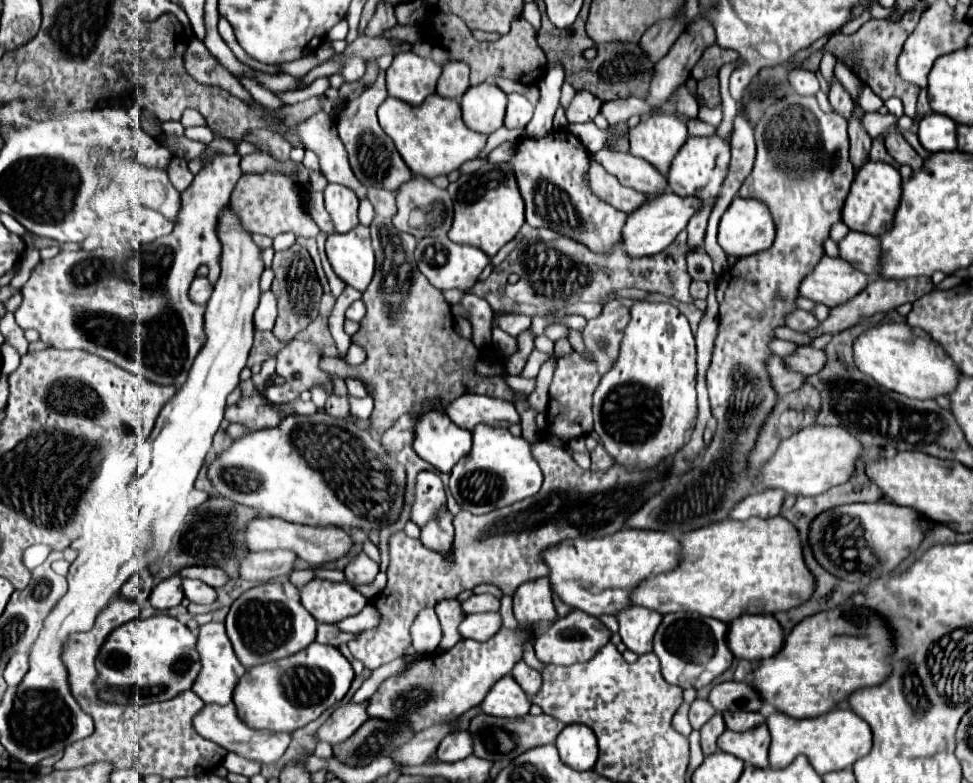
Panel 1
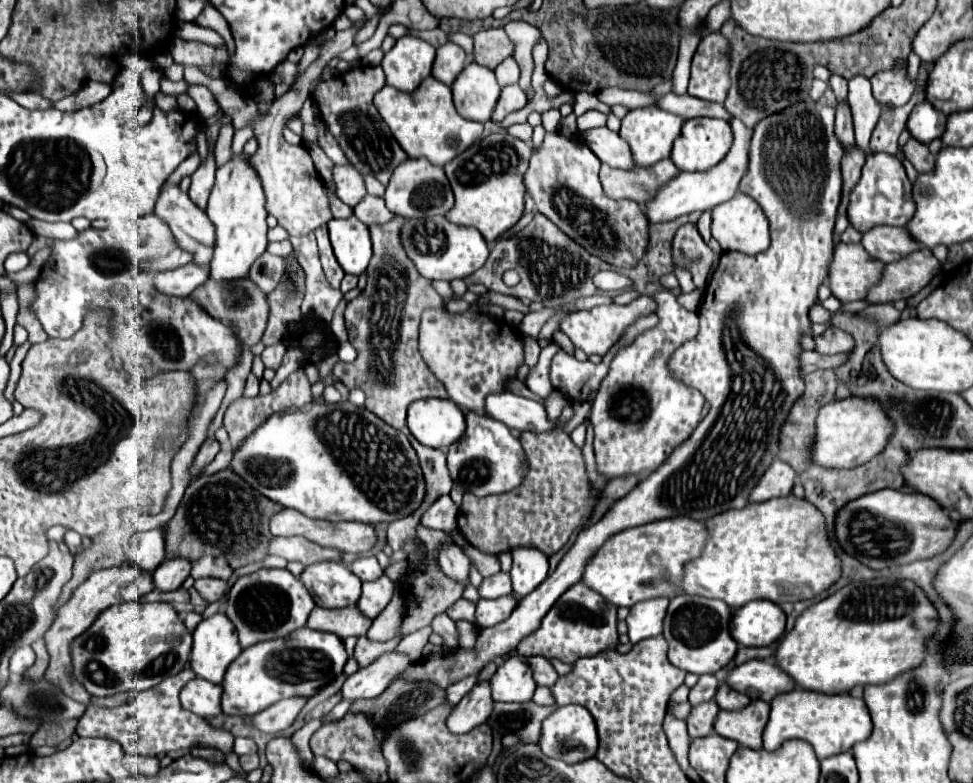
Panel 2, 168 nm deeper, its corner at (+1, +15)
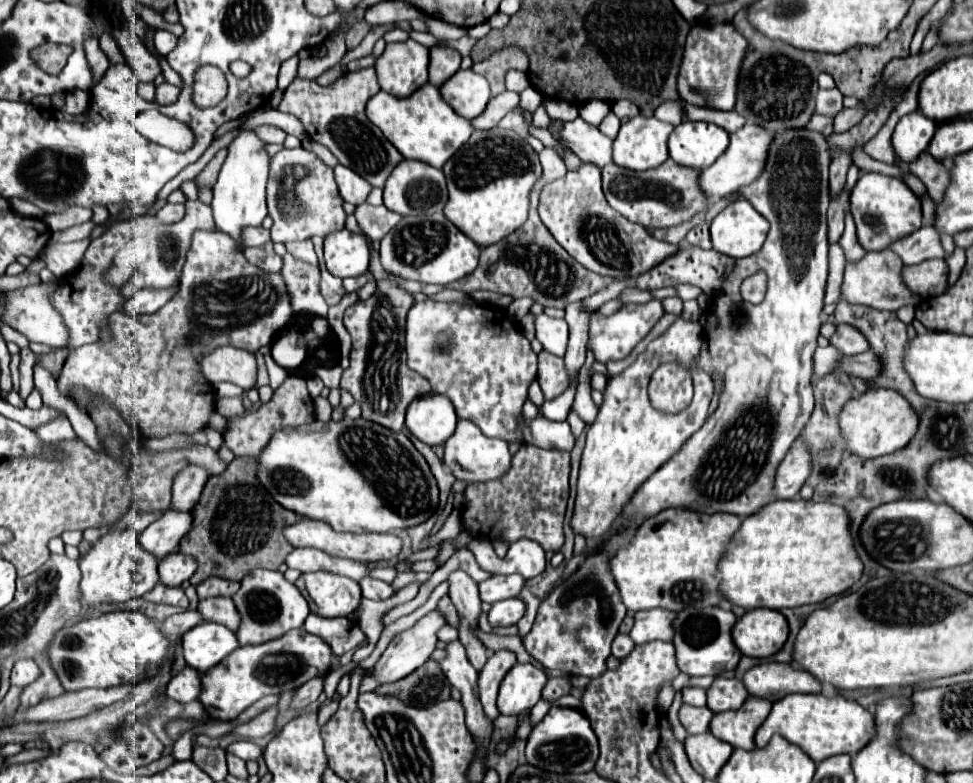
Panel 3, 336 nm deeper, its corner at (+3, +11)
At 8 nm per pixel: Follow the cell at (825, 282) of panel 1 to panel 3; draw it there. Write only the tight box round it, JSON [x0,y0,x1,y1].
[842,249,920,311]

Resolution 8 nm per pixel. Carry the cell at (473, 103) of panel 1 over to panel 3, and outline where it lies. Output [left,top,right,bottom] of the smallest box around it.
[440,69,490,119]

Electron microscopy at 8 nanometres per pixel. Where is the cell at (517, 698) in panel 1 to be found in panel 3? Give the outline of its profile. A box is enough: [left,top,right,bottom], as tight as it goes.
[498,663,548,715]

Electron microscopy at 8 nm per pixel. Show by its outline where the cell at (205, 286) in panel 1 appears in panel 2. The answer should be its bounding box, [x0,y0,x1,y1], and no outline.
[154,263,210,297]

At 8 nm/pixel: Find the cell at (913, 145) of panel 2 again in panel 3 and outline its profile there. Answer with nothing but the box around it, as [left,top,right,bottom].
[910,153,950,203]

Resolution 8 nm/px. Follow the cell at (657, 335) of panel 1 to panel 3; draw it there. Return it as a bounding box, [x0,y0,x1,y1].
[570,317,714,539]

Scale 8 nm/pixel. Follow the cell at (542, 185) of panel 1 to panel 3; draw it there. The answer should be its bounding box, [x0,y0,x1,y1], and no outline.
[538,163,680,279]

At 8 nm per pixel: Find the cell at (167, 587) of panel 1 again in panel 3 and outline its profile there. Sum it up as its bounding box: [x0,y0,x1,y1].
[158,553,198,587]

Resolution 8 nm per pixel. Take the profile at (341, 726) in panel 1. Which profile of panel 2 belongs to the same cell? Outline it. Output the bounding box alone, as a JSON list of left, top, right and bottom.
[342,653,410,701]

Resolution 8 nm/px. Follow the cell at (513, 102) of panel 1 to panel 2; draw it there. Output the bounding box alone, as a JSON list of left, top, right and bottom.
[492,85,528,121]

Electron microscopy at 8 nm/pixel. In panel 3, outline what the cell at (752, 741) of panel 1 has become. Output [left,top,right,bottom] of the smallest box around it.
[710,695,770,749]

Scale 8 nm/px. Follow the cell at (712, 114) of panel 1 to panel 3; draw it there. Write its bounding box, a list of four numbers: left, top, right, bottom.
[700,123,772,201]

